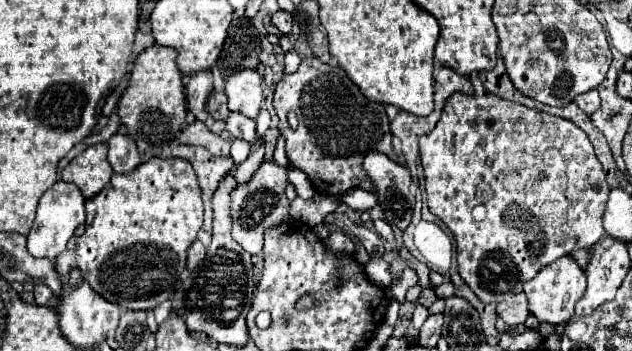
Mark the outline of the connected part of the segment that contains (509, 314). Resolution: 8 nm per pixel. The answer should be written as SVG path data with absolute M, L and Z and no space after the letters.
M521 292L521 294L515 294L513 298L497 304L497 314L499 314L499 318L501 318L507 326L511 326L511 328L521 326L521 324L527 320L527 316L529 316L525 294L523 294L523 292Z

